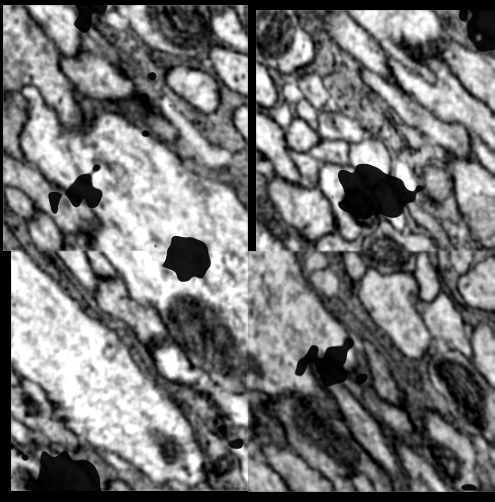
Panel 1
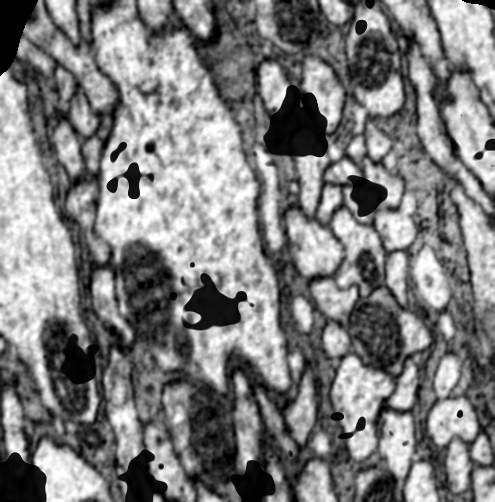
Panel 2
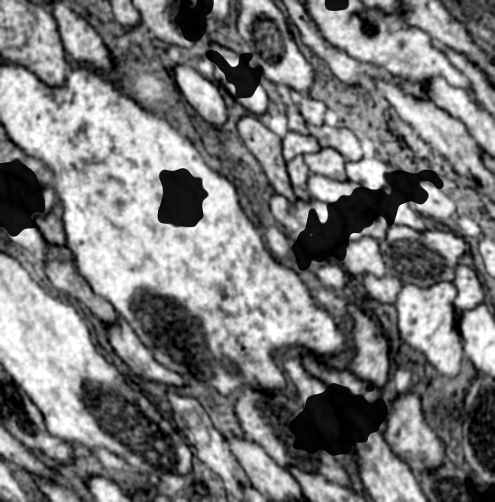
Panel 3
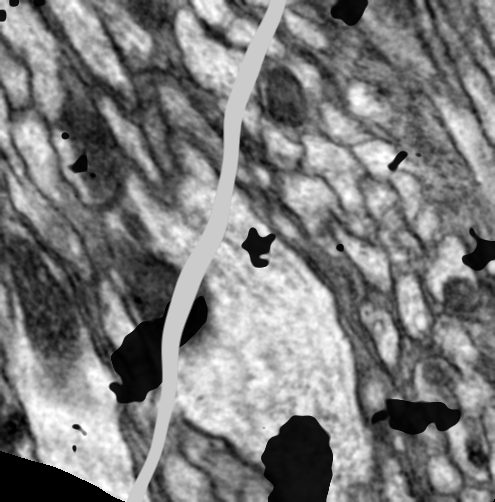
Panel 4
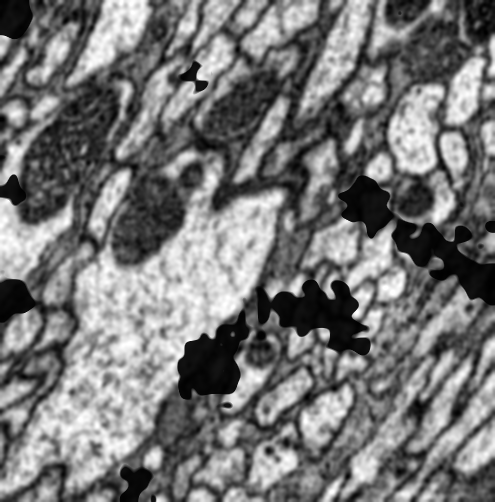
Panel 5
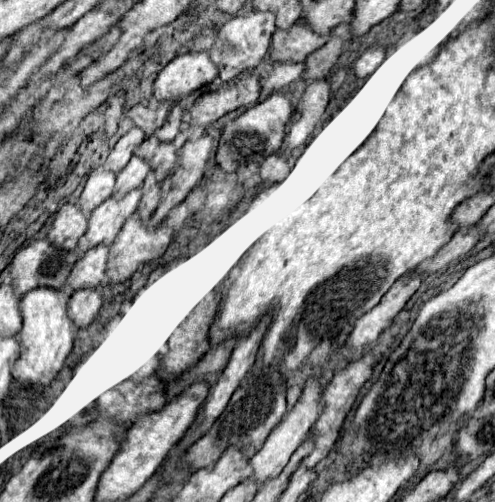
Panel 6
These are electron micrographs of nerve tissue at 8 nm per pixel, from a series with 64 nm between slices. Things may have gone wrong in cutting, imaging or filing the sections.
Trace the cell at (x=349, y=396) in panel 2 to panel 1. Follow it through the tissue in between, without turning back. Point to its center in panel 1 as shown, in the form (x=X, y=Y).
(x=390, y=298)

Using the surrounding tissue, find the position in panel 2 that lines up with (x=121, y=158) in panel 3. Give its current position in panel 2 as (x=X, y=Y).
(x=176, y=113)

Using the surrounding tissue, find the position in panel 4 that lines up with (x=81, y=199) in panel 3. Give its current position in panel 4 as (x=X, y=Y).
(x=247, y=427)

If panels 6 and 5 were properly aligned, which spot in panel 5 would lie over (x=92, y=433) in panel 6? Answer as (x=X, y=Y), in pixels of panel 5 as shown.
(x=386, y=56)

